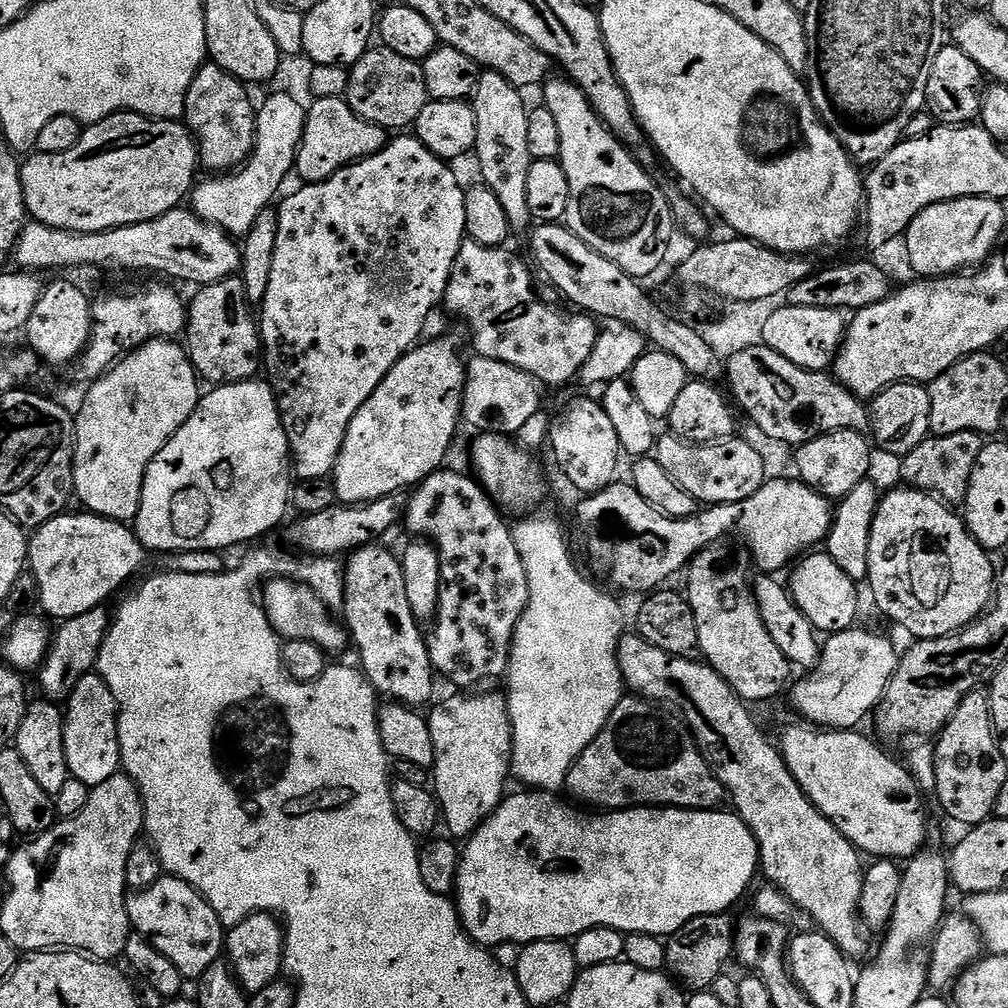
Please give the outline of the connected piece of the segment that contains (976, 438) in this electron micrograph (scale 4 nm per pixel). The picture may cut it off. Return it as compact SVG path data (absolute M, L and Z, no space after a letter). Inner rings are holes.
M963 432L949 436L929 435L910 455L899 461L900 476L905 485L917 488L930 496L937 497L949 506L963 505L968 497L968 487L978 454L983 450L985 441L978 432Z

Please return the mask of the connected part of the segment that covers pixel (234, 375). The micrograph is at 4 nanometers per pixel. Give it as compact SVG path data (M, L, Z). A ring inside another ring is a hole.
M239 275L230 276L217 284L197 287L195 292L196 297L186 308L186 351L197 373L212 386L253 379L262 368L262 345L258 320L248 302L243 280Z

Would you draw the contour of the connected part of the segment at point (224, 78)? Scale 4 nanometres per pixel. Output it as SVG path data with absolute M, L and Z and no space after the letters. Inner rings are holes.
M211 62L205 63L204 67L197 72L196 76L192 80L192 85L190 86L190 90L186 94L186 98L184 99L184 115L183 119L186 121L186 127L189 132L192 133L195 141L196 146L198 149L198 160L201 165L204 164L206 167L209 168L209 173L212 174L228 174L231 173L233 170L239 169L241 166L247 165L248 157L252 155L252 148L256 144L256 113L257 109L254 107L252 108L252 100L248 97L249 89L245 87L245 85L241 84L240 81L234 79L232 75L227 72L226 70L222 70L216 64Z

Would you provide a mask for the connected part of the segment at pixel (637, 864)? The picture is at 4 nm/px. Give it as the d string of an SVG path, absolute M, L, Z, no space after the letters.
M520 790L517 796L509 795L501 800L491 816L480 825L479 830L469 836L462 848L460 869L456 879L454 903L460 914L460 923L468 933L469 940L475 940L481 946L492 944L516 944L523 946L535 940L566 940L580 936L591 928L613 928L622 933L645 932L651 936L669 938L692 919L702 915L727 913L731 904L736 904L749 891L751 880L758 875L760 868L760 849L752 831L735 811L727 810L693 810L691 808L658 808L655 806L637 806L608 810L603 814L587 816L584 812L575 812L567 808L555 795L545 794L539 790Z

